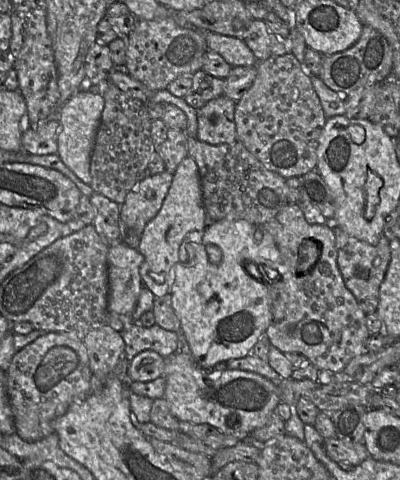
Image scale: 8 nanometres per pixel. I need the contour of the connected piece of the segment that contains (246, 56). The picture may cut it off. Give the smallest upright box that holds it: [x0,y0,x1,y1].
[203,31,259,67]

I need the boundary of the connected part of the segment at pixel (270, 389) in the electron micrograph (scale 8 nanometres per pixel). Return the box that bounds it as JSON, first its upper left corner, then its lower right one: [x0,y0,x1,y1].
[162,351,281,441]

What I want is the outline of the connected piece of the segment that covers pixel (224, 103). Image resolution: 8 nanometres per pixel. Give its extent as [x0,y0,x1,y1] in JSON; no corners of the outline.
[196,95,237,145]

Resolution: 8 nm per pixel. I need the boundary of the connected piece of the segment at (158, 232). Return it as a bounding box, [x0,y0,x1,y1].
[138,156,205,297]

